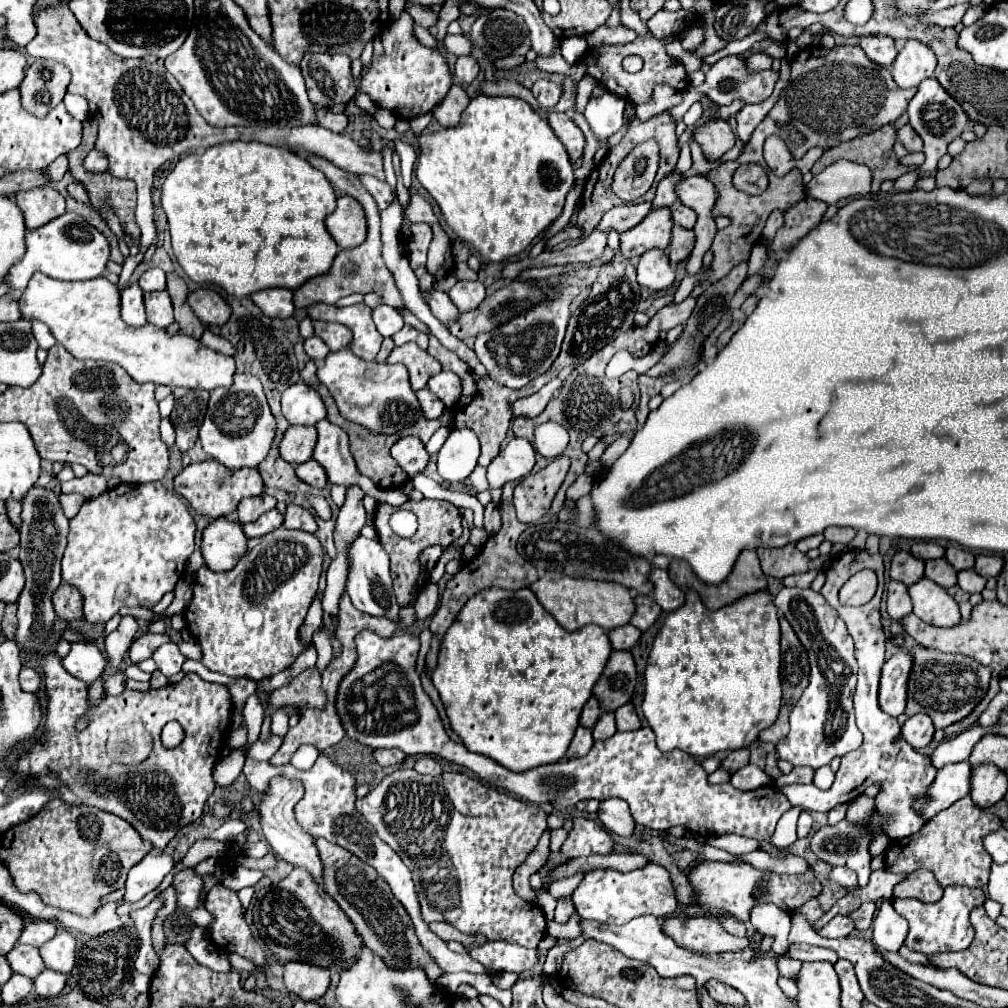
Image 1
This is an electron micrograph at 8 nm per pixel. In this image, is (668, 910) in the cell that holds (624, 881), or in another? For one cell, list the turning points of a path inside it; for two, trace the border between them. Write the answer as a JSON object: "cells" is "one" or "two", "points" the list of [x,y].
{"cells":"one","points":[[636,883]]}

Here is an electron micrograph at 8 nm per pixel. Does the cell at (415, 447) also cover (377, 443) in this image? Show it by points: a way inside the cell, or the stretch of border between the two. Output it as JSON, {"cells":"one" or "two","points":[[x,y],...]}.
{"cells":"two","points":[[400,437],[391,446],[390,453],[393,460],[401,466],[411,480]]}

